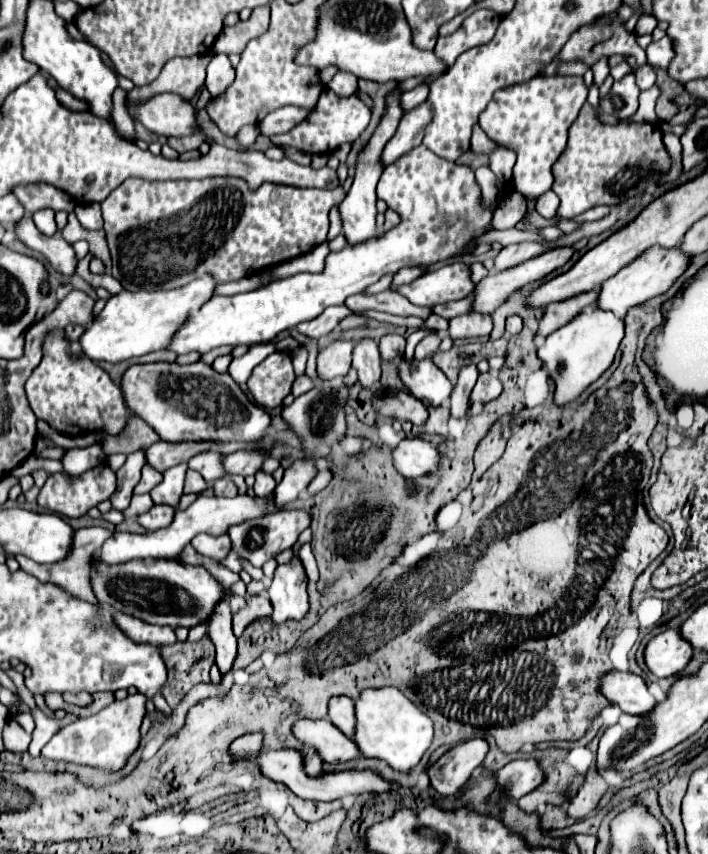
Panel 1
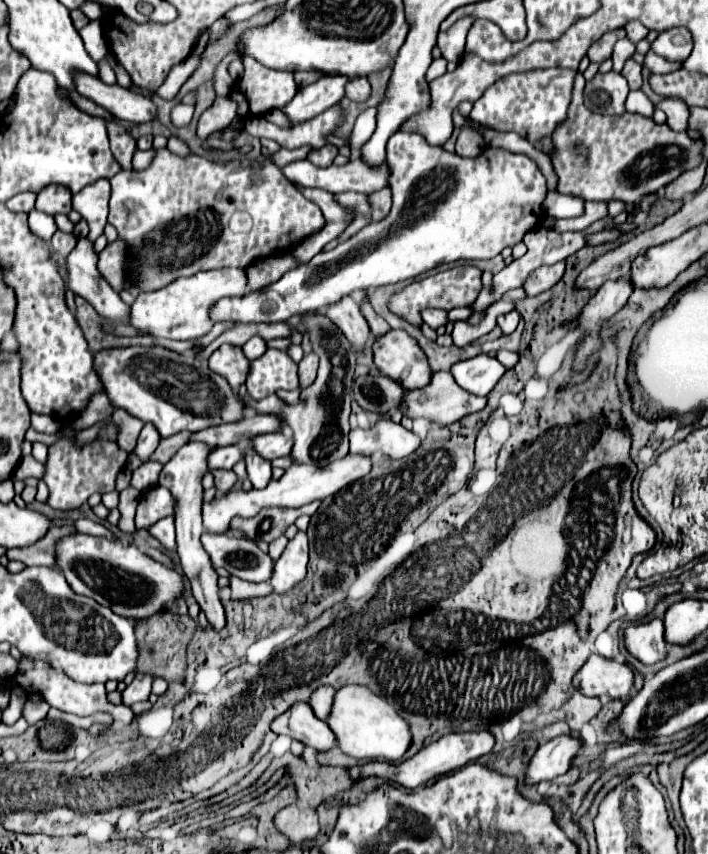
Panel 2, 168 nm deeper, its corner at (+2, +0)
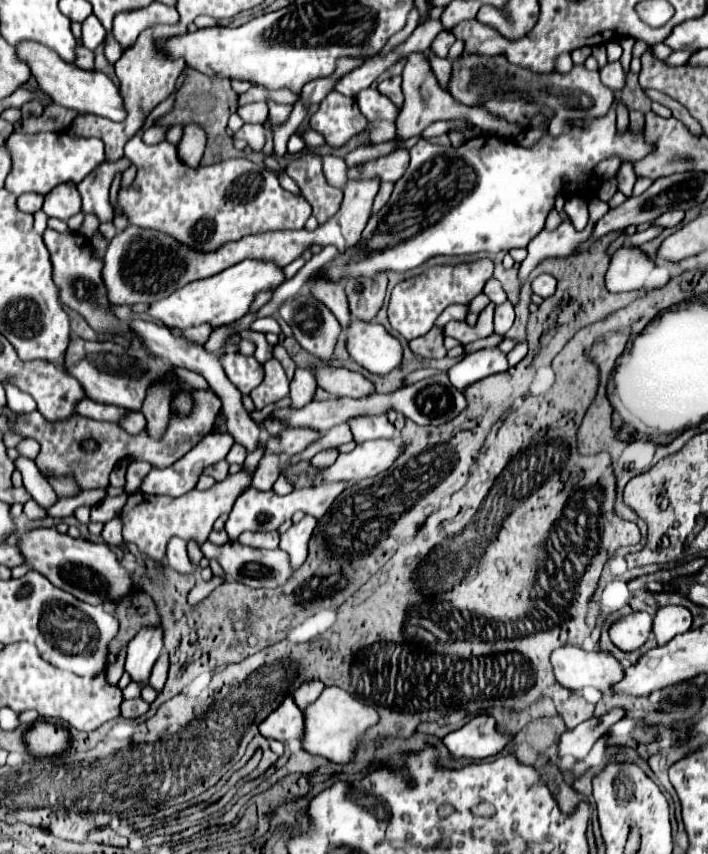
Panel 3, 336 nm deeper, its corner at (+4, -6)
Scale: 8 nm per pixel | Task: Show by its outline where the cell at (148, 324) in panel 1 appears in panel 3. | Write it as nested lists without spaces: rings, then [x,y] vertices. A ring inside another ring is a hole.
[[[248,258],[210,278],[186,284],[182,290],[176,290],[172,296],[154,302],[148,314],[160,318],[166,326],[178,326],[180,330],[198,326],[202,322],[210,322],[212,326],[222,326],[246,316],[260,292],[274,292],[284,280],[286,280],[284,270],[276,266],[276,262]]]

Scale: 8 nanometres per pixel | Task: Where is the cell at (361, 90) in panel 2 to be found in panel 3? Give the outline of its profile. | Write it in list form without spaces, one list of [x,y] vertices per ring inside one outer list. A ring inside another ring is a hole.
[[[370,86],[368,90],[362,90],[356,96],[356,100],[368,122],[376,122],[376,120],[394,122],[398,118],[400,108],[396,104],[392,104],[392,100],[388,100],[388,96],[380,94],[378,88],[374,88],[374,86]]]

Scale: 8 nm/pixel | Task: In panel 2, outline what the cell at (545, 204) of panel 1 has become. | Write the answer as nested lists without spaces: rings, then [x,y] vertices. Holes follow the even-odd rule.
[[[548,192],[548,196],[544,198],[544,210],[548,216],[552,218],[574,218],[580,216],[584,212],[584,204],[578,198],[568,198],[562,196],[558,192]]]

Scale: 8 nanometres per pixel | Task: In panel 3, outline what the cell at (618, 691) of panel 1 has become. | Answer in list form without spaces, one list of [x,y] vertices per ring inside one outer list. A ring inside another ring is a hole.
[[[562,646],[550,654],[556,680],[570,690],[582,686],[594,686],[598,690],[610,690],[624,672],[620,662],[610,652],[586,652],[576,646]]]

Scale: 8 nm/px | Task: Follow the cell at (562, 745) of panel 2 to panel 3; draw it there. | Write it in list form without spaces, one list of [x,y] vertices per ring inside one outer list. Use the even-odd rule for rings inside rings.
[[[614,708],[600,718],[590,718],[586,722],[578,724],[576,728],[564,732],[560,738],[560,744],[558,744],[558,754],[574,756],[576,760],[584,760],[586,754],[590,752],[590,748],[608,732],[608,728],[624,716],[626,716],[626,712],[622,708]]]

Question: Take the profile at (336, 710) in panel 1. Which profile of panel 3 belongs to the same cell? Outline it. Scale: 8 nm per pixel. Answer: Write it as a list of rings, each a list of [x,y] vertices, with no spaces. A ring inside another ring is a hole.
[[[314,680],[314,682],[304,682],[302,686],[298,686],[298,688],[292,692],[292,698],[294,698],[296,706],[298,706],[300,710],[304,710],[308,704],[312,704],[312,702],[320,696],[322,688],[324,688],[324,684],[318,682],[318,680]]]

